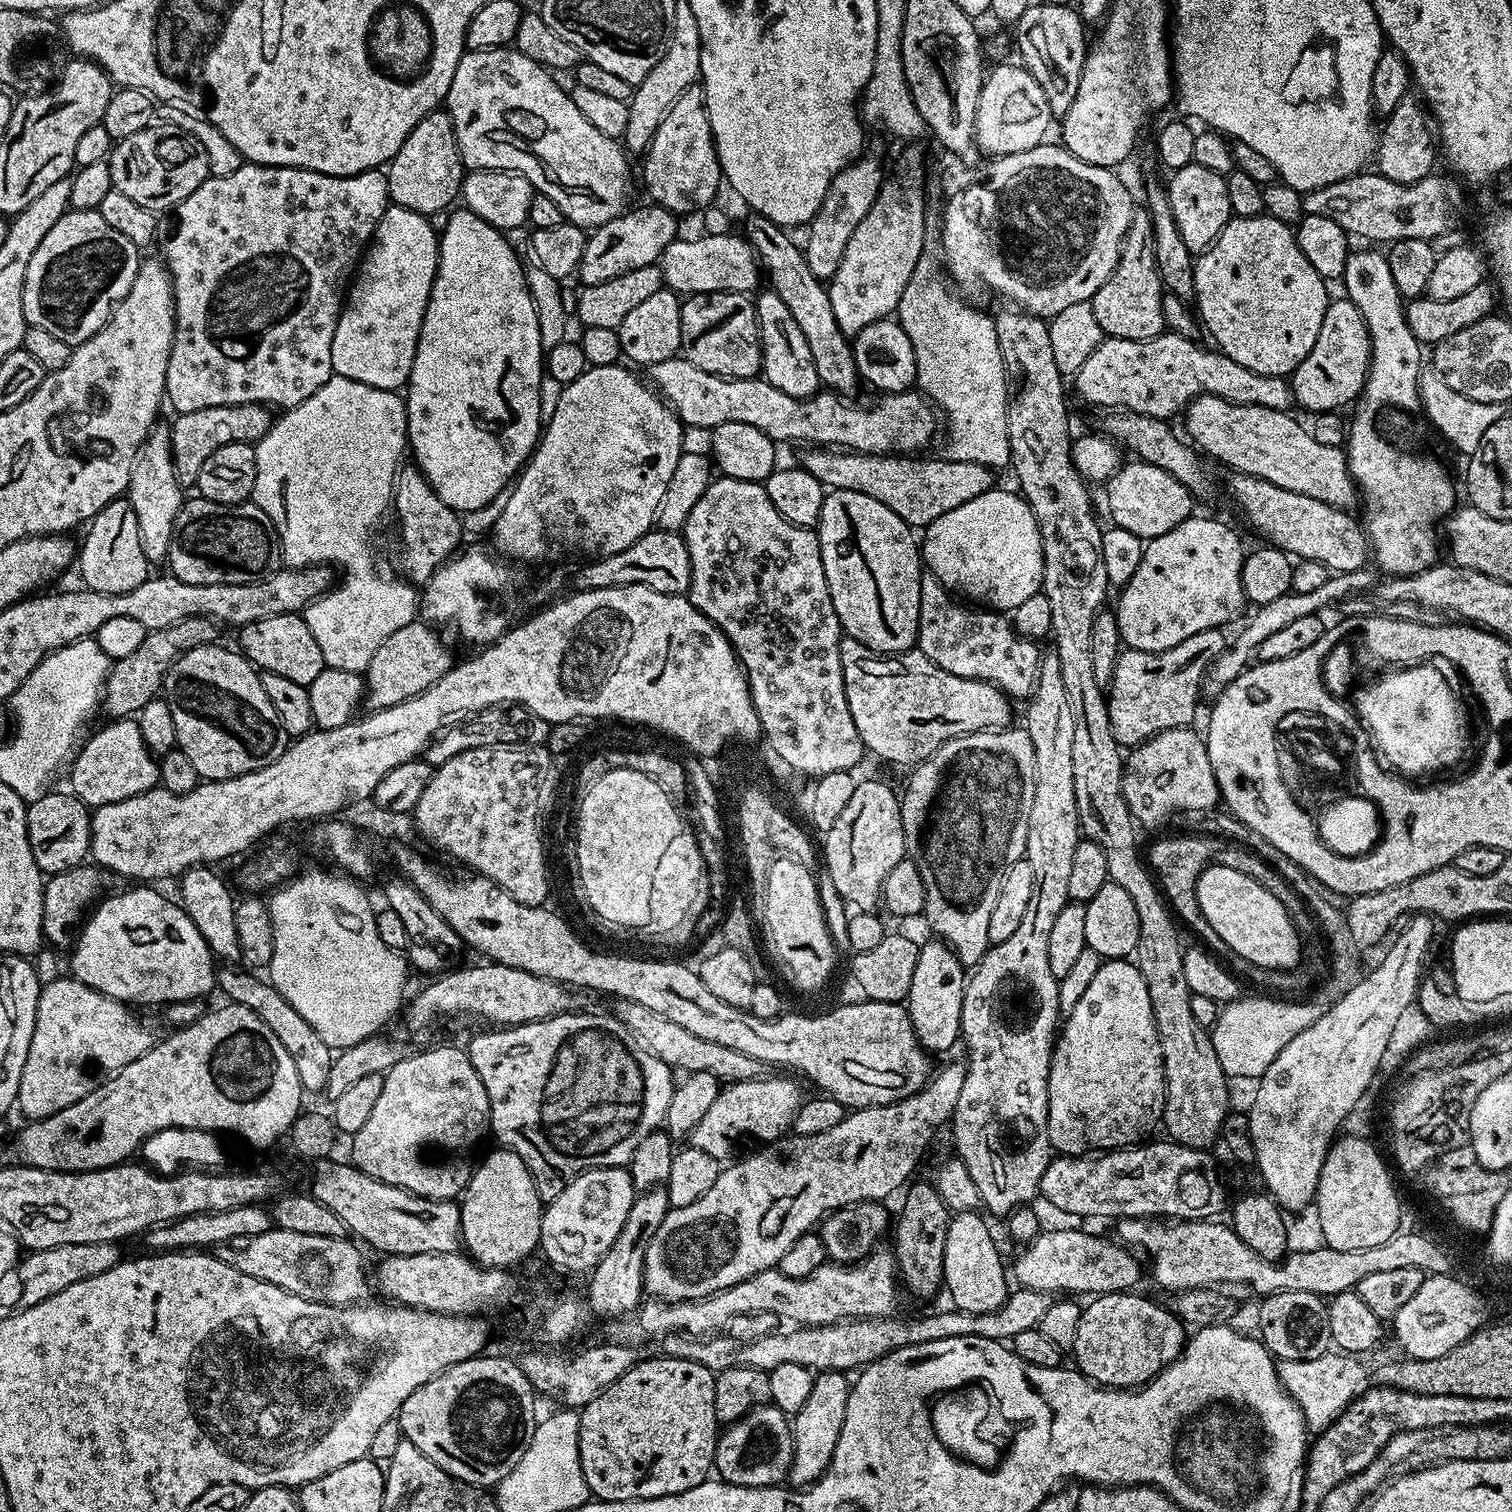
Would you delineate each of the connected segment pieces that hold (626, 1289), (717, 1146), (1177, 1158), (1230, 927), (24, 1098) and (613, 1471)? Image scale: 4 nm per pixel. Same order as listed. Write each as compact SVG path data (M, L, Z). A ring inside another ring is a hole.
M667 1187L652 1188L637 1195L630 1206L630 1214L626 1214L626 1222L622 1222L622 1234L614 1238L614 1246L606 1250L590 1273L592 1281L588 1284L586 1304L591 1315L593 1312L596 1316L624 1316L627 1312L635 1313L641 1307L646 1246L658 1226L662 1226L662 1218L666 1218L669 1207Z
M776 1074L770 1080L743 1080L737 1084L724 1084L718 1098L714 1098L710 1110L706 1110L702 1122L690 1133L691 1147L706 1150L710 1158L721 1162L733 1159L736 1152L736 1143L749 1136L760 1142L776 1142L787 1137L792 1132L792 1123L798 1114L802 1103L800 1088L792 1080L786 1080L785 1075Z
M1163 1138L1157 1144L1140 1142L1103 1154L1082 1156L1057 1155L1046 1166L1040 1183L1040 1196L1048 1199L1060 1212L1068 1216L1116 1216L1115 1218L1175 1218L1181 1220L1210 1220L1229 1207L1224 1180L1207 1151L1188 1148L1171 1139Z
M1209 863L1196 879L1195 898L1207 922L1229 950L1259 967L1292 969L1301 959L1301 935L1282 902L1259 885L1254 877L1224 864Z
M57 978L47 981L40 989L38 1018L34 1022L34 1038L30 1042L30 1054L26 1058L26 1070L22 1070L22 1086L18 1101L19 1111L28 1115L29 1121L53 1116L58 1110L86 1098L98 1085L116 1075L130 1062L142 1058L152 1049L152 1032L135 1016L129 1005L95 992L90 986L75 978Z
M656 1354L653 1360L641 1359L618 1382L611 1384L594 1402L590 1402L580 1412L580 1433L578 1434L578 1450L582 1474L586 1478L589 1493L596 1500L653 1500L663 1496L681 1496L686 1490L698 1486L709 1479L716 1462L716 1441L718 1439L718 1421L714 1406L714 1390L716 1389L716 1373L693 1360L683 1360L673 1356Z

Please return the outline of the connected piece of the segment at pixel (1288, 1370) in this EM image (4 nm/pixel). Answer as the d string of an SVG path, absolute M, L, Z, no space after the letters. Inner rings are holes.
M1329 1352L1316 1359L1284 1360L1277 1365L1284 1388L1299 1405L1309 1431L1321 1432L1327 1429L1356 1397L1368 1390L1369 1369L1357 1360L1349 1353Z

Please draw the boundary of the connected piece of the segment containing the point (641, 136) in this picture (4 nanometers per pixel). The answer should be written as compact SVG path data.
M680 2L677 3L674 10L674 26L666 54L662 54L658 66L654 66L654 70L650 70L650 74L646 74L646 78L642 78L642 82L635 85L632 99L627 101L628 125L622 137L623 143L629 149L631 149L630 147L640 148L640 150L647 149L662 122L662 118L666 118L670 106L674 106L674 102L678 102L680 95L690 85L697 83L699 78L700 35L698 34L698 18L694 18L694 10L690 10L687 2Z

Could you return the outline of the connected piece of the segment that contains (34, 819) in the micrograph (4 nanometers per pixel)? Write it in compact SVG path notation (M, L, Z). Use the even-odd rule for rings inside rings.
M49 790L42 798L27 805L30 850L34 854L34 862L44 874L80 867L89 859L92 847L92 812L88 805L72 795L71 791L56 791Z

